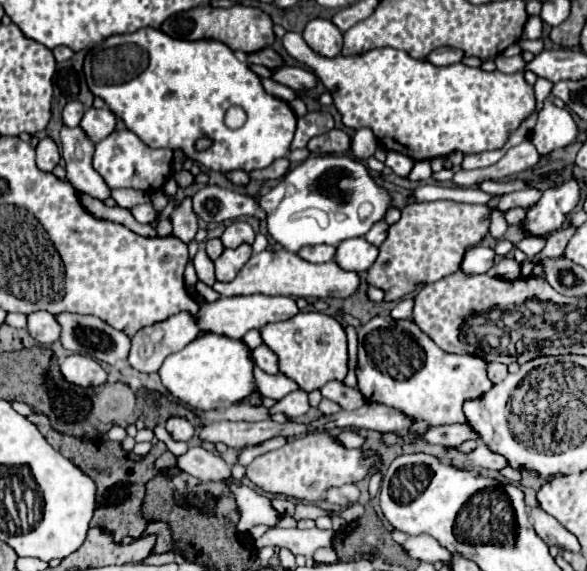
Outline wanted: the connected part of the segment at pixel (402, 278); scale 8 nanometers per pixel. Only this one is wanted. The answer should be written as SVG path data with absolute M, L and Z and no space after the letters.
M457 201L407 205L401 211L399 223L389 227L389 237L379 247L379 257L367 275L369 285L385 289L385 301L395 301L411 293L419 283L433 283L455 273L463 253L485 237L489 229L489 213L491 209L485 205Z

